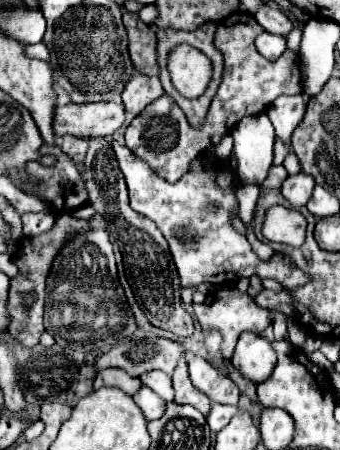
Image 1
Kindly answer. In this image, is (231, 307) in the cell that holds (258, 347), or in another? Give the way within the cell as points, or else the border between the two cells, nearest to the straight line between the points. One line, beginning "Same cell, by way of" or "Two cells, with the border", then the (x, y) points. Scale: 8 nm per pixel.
Two cells, with the border (231, 360), (237, 341), (243, 333), (253, 332), (256, 333), (256, 335), (260, 335)

